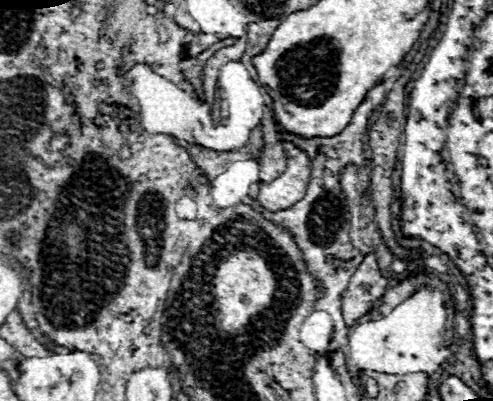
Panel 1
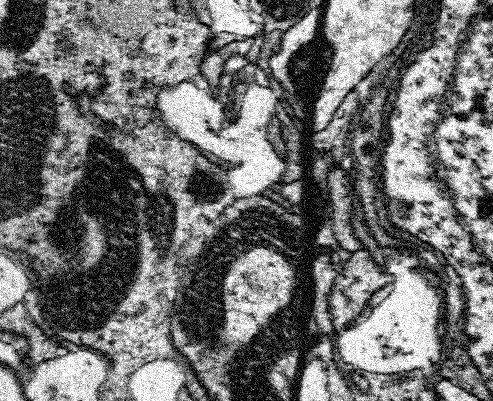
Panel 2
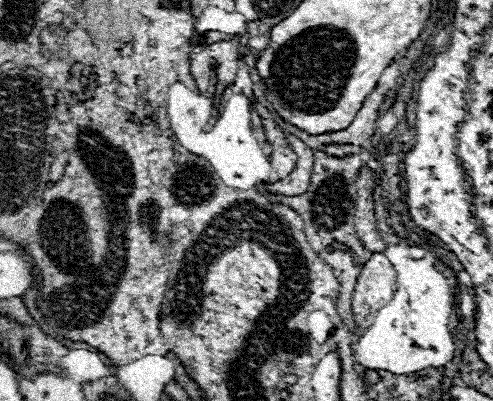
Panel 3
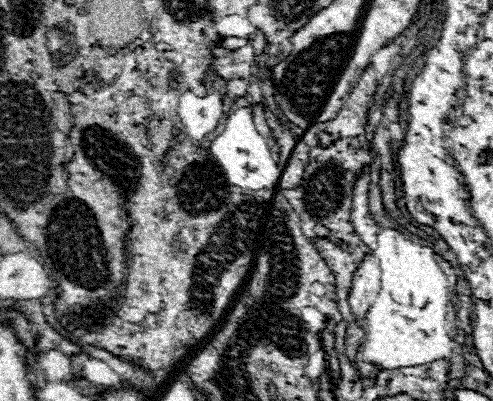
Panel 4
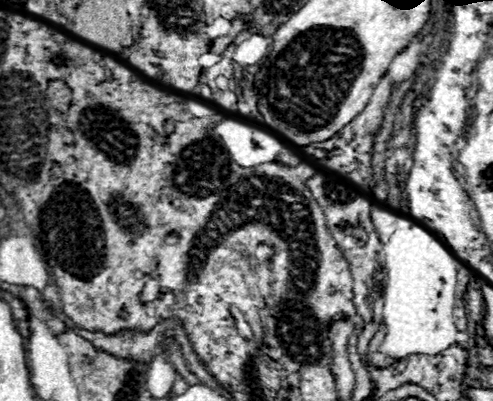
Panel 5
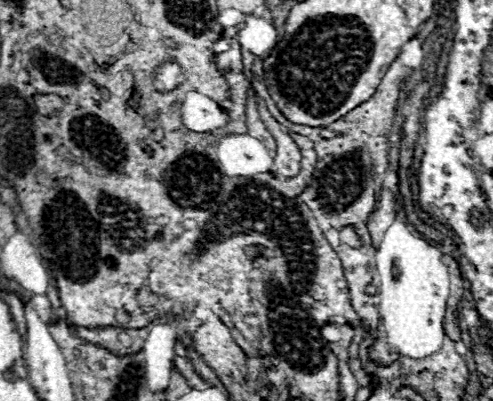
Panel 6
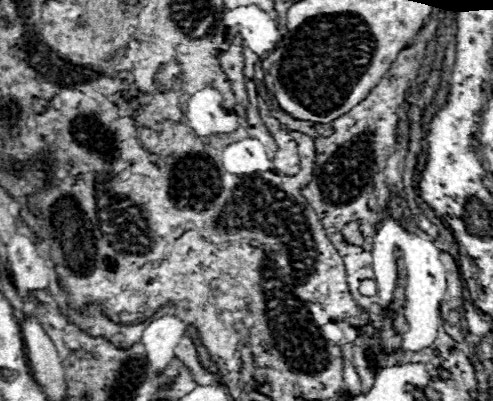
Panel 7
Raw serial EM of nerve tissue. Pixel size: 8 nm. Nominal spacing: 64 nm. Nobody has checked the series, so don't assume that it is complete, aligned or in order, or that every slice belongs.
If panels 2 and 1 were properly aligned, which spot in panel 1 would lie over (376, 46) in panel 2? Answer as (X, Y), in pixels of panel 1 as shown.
(391, 47)

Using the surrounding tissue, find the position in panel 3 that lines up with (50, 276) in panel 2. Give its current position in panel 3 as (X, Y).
(46, 276)

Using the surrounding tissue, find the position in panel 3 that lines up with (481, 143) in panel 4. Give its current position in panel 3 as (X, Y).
(492, 150)

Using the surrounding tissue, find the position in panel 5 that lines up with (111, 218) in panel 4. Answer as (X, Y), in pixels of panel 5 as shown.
(108, 203)

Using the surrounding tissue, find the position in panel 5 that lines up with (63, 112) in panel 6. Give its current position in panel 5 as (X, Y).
(70, 101)

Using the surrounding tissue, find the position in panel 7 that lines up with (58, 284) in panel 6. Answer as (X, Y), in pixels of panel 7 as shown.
(58, 284)

